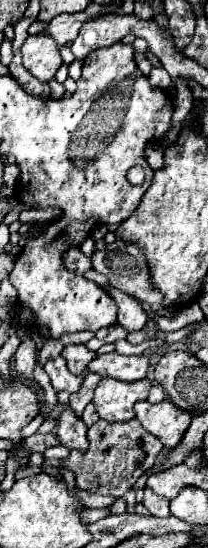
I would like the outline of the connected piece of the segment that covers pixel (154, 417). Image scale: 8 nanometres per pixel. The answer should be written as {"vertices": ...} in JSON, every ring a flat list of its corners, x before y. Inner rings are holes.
{"vertices":[[140,401,134,405,134,411,136,419,144,425,144,429,158,437,166,449,174,449,176,445,180,445,188,425,192,423,192,413,176,409,170,401,158,405]]}

